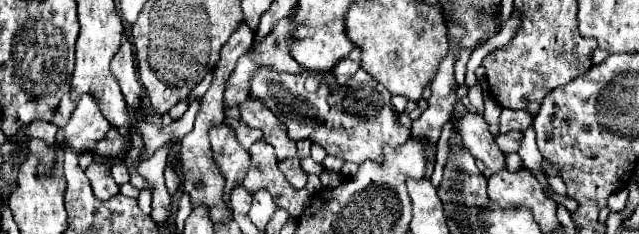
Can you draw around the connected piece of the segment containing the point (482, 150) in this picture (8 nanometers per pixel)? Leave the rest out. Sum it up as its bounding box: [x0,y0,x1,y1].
[455,111,505,173]

